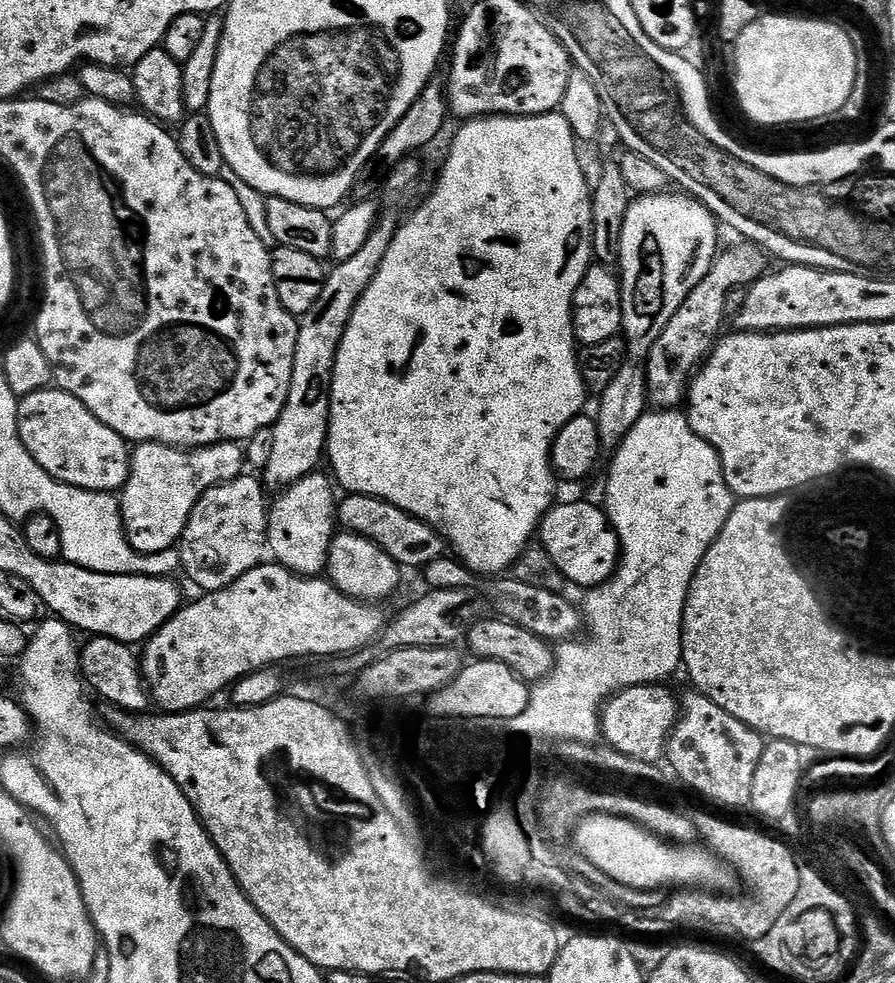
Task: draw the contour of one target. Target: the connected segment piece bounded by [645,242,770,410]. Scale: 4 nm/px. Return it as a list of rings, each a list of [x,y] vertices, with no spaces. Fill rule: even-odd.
[[[739,242],[733,248],[719,253],[712,261],[710,270],[694,290],[678,306],[678,314],[666,322],[666,330],[651,341],[648,352],[648,362],[645,367],[645,382],[647,384],[647,403],[656,410],[676,410],[685,403],[688,386],[693,376],[708,358],[718,337],[720,327],[724,324],[724,307],[728,304],[728,295],[732,288],[747,289],[761,276],[769,271],[769,257],[763,248],[751,242]]]

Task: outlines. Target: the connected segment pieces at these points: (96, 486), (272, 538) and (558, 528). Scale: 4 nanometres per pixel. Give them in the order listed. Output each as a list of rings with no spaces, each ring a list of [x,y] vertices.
[[[49,386],[40,392],[23,397],[16,405],[16,417],[18,418],[18,434],[22,438],[22,446],[30,450],[30,458],[46,470],[58,482],[62,482],[68,488],[81,488],[87,492],[106,492],[116,494],[123,489],[132,469],[132,457],[128,441],[122,439],[110,426],[98,422],[90,410],[74,394],[66,394],[60,388]]]
[[[317,470],[309,474],[306,478],[302,478],[298,482],[294,482],[289,488],[283,489],[279,493],[280,496],[276,501],[271,501],[270,511],[268,514],[268,543],[266,545],[267,551],[270,553],[271,559],[275,561],[275,563],[281,564],[283,568],[288,568],[292,572],[298,573],[299,576],[305,578],[316,578],[321,575],[328,567],[328,551],[330,550],[330,546],[332,545],[333,536],[337,535],[338,532],[338,495],[336,496],[337,489],[334,487],[333,481],[329,479],[327,475],[323,476],[323,471]]]
[[[580,500],[573,504],[559,504],[549,508],[540,521],[539,543],[546,554],[554,558],[554,566],[562,570],[566,579],[585,590],[597,588],[616,573],[616,565],[620,563],[620,539],[617,538],[603,507],[595,508],[594,505],[583,504]]]

